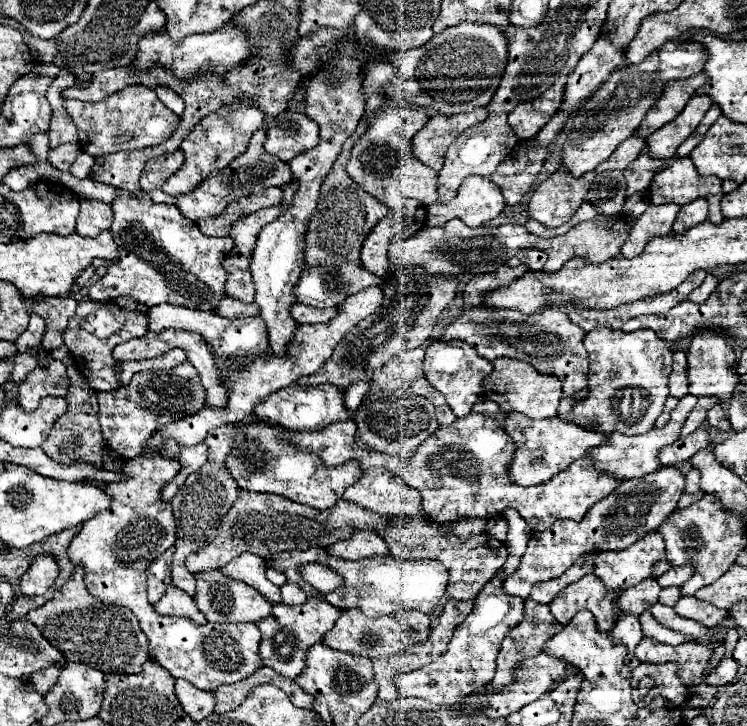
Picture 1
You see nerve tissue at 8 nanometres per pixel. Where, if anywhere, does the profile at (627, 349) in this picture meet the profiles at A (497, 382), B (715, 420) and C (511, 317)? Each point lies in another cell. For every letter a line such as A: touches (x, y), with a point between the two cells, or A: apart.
A: touches (558, 405)
B: apart
C: touches (587, 372)

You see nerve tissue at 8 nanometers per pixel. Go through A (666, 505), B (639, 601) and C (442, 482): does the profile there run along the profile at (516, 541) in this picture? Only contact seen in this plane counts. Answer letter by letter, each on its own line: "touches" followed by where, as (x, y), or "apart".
A: touches (518, 563)
B: apart
C: touches (517, 513)

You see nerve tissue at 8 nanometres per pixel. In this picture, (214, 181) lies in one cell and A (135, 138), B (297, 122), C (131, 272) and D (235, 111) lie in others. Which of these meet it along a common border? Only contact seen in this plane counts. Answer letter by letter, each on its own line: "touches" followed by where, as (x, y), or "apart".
A: apart
B: touches (271, 152)
C: touches (183, 214)
D: touches (220, 169)

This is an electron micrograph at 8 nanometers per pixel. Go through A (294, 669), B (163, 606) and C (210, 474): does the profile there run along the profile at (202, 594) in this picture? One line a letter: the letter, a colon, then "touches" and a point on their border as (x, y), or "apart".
A: touches (268, 615)
B: touches (199, 609)
C: touches (195, 585)

